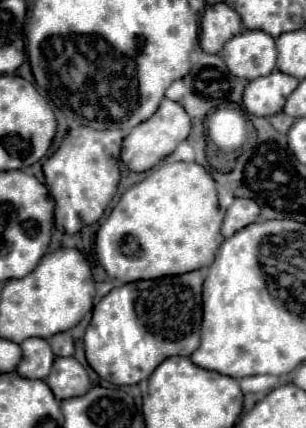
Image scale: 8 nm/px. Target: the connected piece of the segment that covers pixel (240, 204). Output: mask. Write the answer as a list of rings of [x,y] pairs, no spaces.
[[[235,199],[233,205],[225,213],[225,221],[221,227],[223,237],[231,237],[239,229],[255,223],[259,219],[259,205],[251,199]]]

